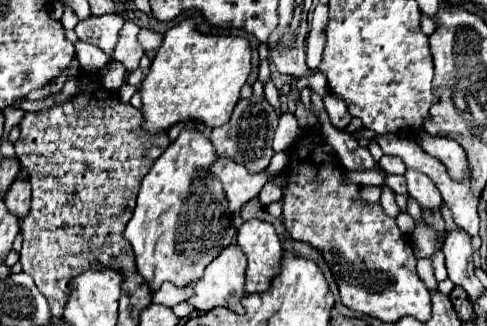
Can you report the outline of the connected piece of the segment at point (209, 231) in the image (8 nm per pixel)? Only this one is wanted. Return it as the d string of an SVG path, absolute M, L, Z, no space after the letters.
M192 123L182 129L178 139L156 159L142 181L134 215L124 229L124 237L130 241L136 257L138 273L146 279L150 291L158 291L164 281L176 287L196 283L208 263L236 239L224 189L210 173L216 151L200 127Z

